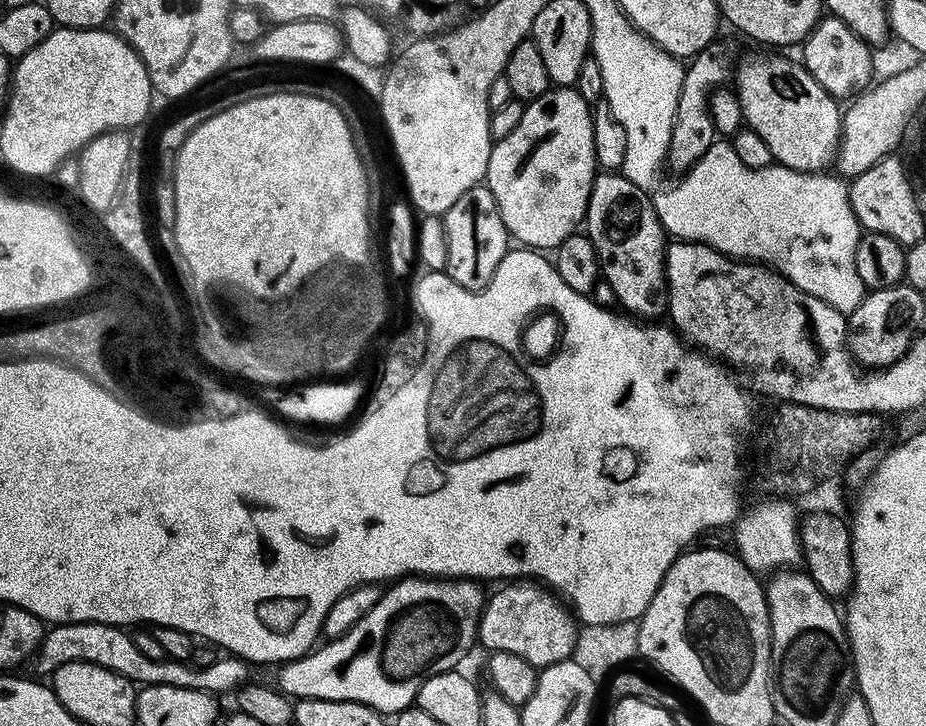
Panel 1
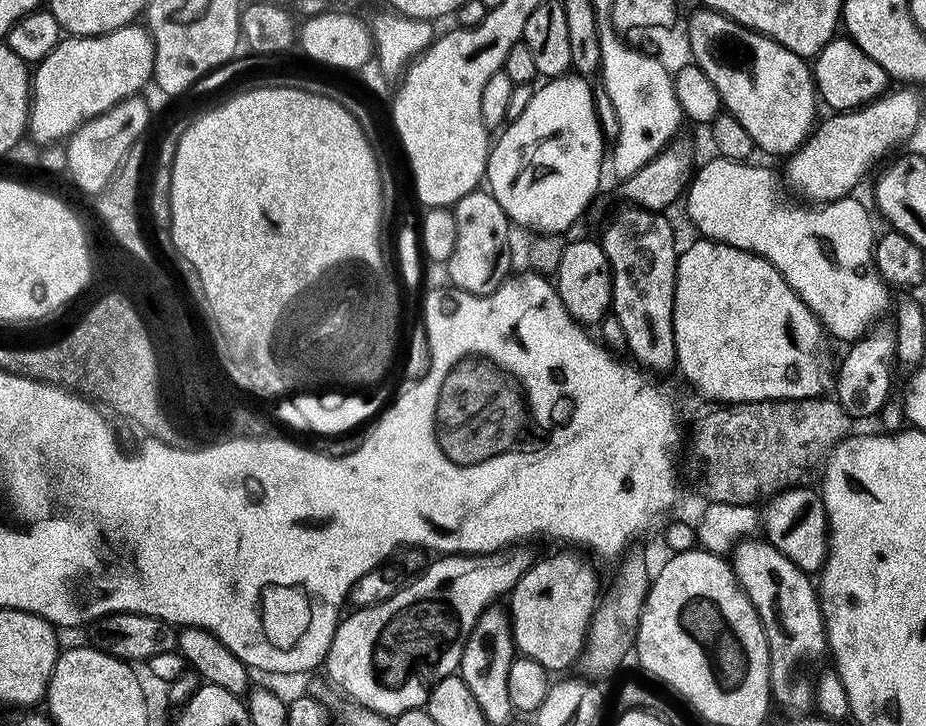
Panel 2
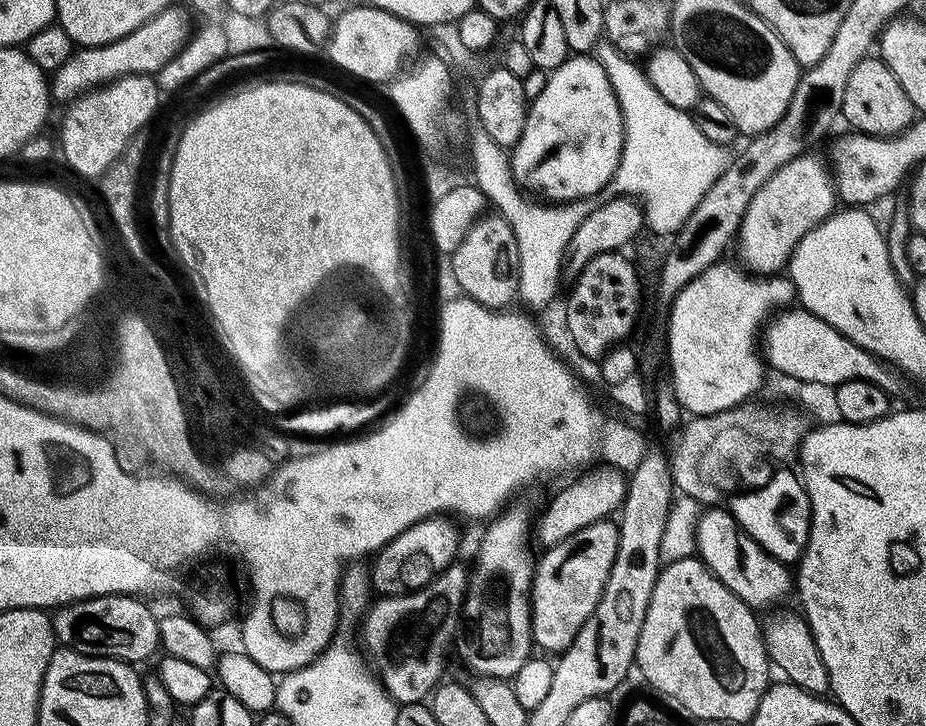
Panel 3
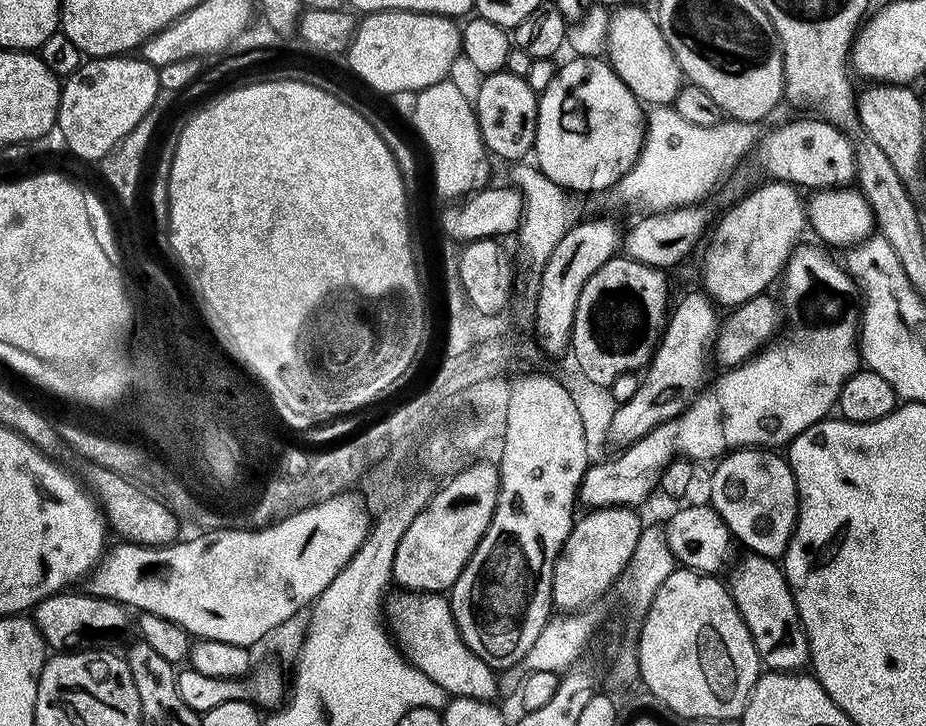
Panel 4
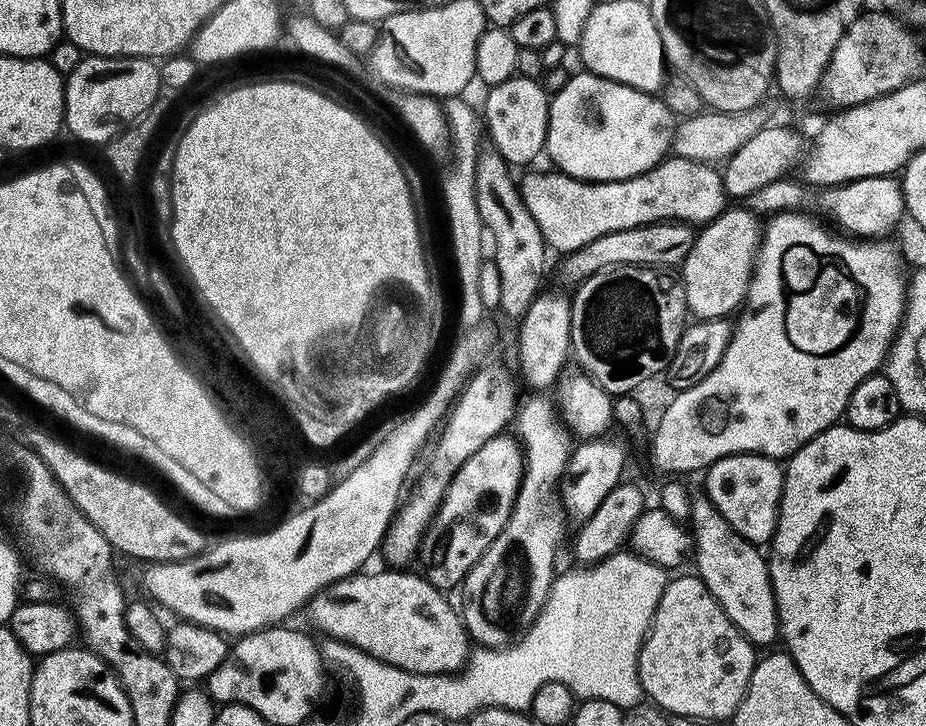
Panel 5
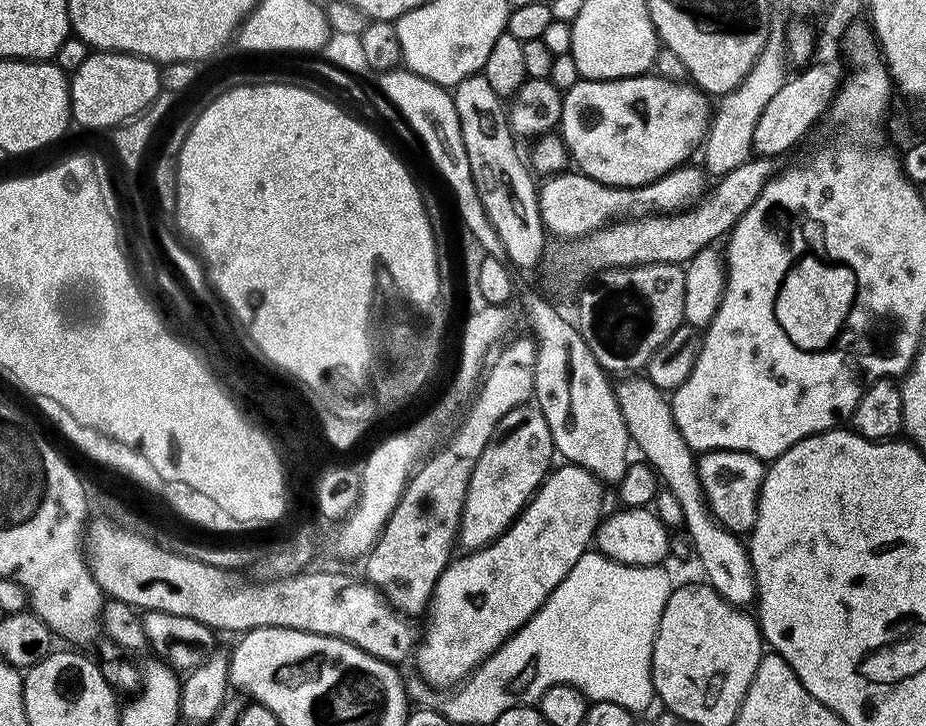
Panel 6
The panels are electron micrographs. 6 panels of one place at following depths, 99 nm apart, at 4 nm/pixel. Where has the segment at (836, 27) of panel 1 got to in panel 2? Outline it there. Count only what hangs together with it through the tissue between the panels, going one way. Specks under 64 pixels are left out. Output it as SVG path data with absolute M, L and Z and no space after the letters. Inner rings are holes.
M833 38L814 57L814 79L821 101L829 104L833 113L850 112L879 99L889 91L890 78L874 58L867 56L851 38Z

